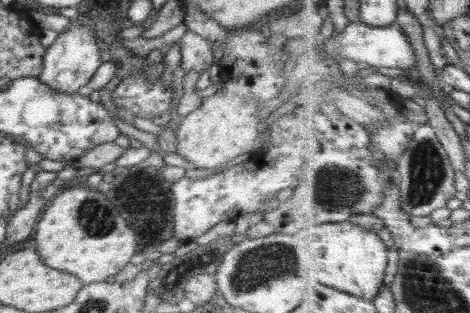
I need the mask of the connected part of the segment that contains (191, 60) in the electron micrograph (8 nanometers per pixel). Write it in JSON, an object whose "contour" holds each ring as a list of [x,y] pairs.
{"contour":[[[187,30],[179,43],[181,44],[181,56],[183,56],[180,65],[186,73],[197,71],[202,74],[209,70],[214,63],[214,56],[207,39]]]}

